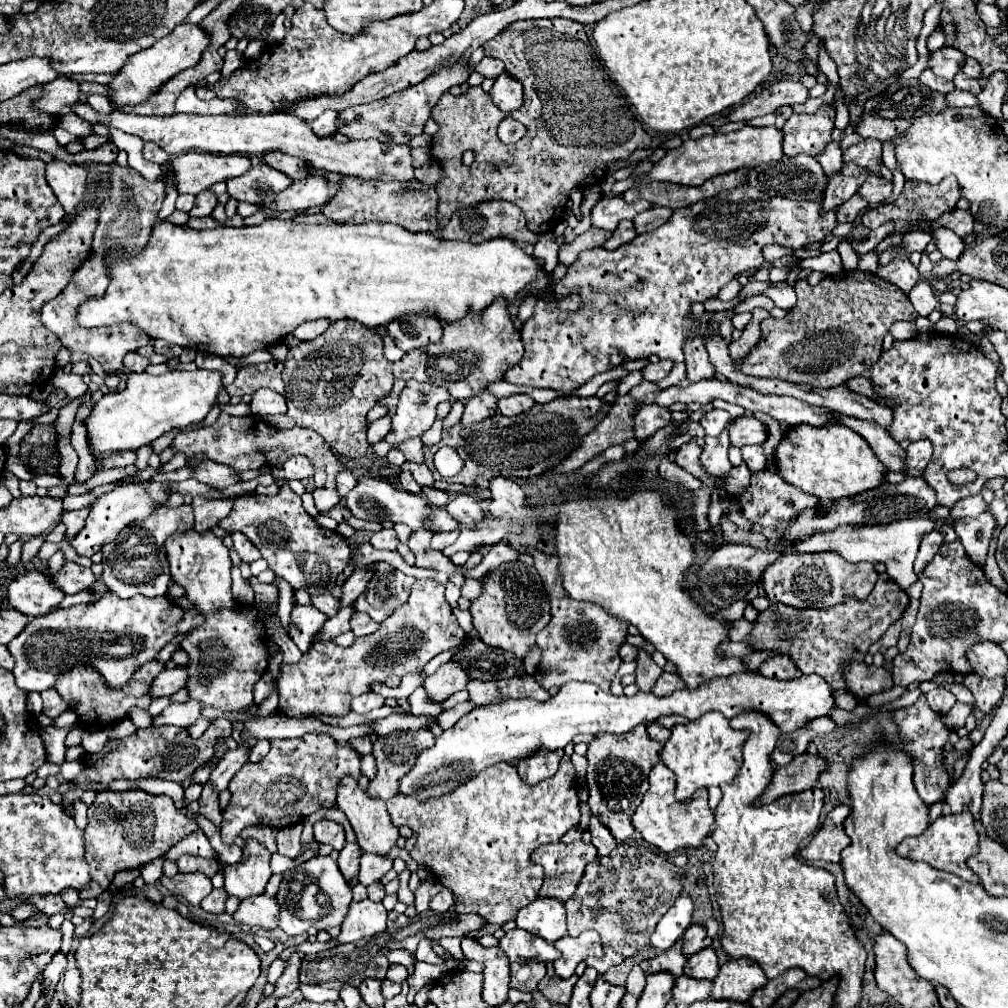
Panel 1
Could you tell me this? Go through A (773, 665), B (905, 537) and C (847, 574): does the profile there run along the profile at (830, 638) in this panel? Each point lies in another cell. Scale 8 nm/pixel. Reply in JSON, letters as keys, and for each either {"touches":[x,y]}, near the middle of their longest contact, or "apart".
{"A":{"touches":[791,659]},"B":{"touches":[897,584]},"C":{"touches":[831,606]}}

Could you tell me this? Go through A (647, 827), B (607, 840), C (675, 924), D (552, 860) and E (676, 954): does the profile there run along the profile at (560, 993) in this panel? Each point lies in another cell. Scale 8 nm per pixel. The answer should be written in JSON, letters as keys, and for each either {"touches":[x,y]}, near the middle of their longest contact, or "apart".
{"A":"apart","B":"apart","C":"apart","D":"apart","E":"apart"}

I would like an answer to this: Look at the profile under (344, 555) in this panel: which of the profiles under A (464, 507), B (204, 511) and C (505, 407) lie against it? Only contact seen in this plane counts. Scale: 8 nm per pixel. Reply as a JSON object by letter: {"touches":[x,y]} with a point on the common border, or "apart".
{"A":"apart","B":{"touches":[228,513]},"C":"apart"}

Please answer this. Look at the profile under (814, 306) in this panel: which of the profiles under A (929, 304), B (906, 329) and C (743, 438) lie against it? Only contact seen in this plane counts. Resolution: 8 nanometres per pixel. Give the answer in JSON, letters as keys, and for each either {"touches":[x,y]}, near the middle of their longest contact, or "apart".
{"A":{"touches":[912,305]},"B":{"touches":[898,321]},"C":"apart"}

